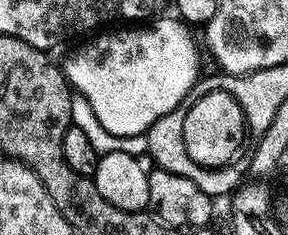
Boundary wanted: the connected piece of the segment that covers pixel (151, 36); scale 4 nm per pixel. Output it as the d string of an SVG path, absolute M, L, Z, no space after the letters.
M164 17L133 25L133 30L97 33L93 42L78 47L73 58L62 62L69 86L86 96L98 124L114 136L144 134L158 116L181 109L190 88L201 77L193 31L179 17Z

